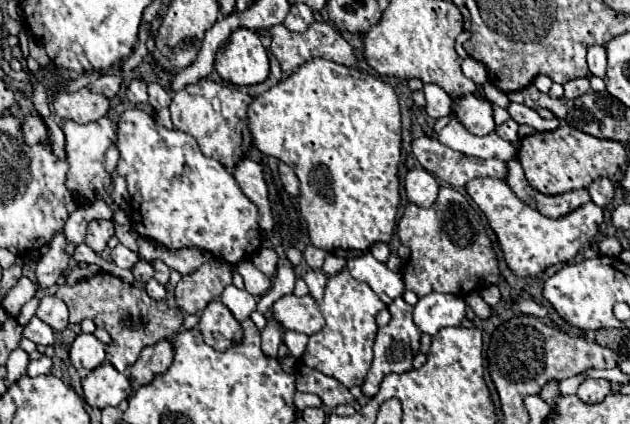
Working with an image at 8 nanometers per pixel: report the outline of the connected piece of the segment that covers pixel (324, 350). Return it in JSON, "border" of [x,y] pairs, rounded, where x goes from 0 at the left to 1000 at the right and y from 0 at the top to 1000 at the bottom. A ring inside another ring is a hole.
{"border":[[[544,634],[541,644],[525,649],[519,658],[516,700],[506,729],[519,762],[510,781],[490,795],[490,809],[478,851],[487,866],[506,870],[510,880],[522,889],[532,889],[548,913],[573,908],[592,856],[592,809],[595,809],[595,785],[598,785],[595,743],[605,729],[611,729],[608,710],[602,710],[602,700],[589,686],[583,667],[560,658],[557,644]]]}

